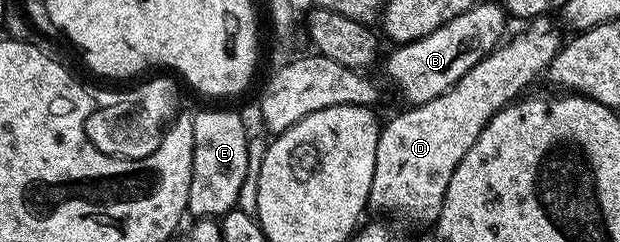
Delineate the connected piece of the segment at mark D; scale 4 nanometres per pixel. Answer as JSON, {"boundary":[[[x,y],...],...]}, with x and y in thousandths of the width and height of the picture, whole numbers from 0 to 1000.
{"boundary":[[[884,66],[861,70],[845,116],[847,124],[835,153],[823,149],[794,219],[787,219],[773,260],[766,260],[766,277],[760,277],[760,293],[753,293],[753,310],[747,310],[747,326],[740,326],[740,343],[734,343],[719,384],[681,434],[655,446],[655,467],[631,488],[623,517],[619,504],[611,591],[605,607],[605,723],[598,740],[595,793],[594,860],[608,876],[603,884],[642,880],[647,897],[661,897],[679,930],[689,926],[687,934],[708,905],[721,756],[727,756],[727,723],[734,723],[734,690],[740,690],[747,640],[760,624],[779,525],[785,525],[789,496],[805,455],[835,413],[852,372],[847,364],[871,302],[874,314],[884,289],[889,244],[895,244],[895,227],[905,207],[908,149],[905,153],[897,95]]]}

